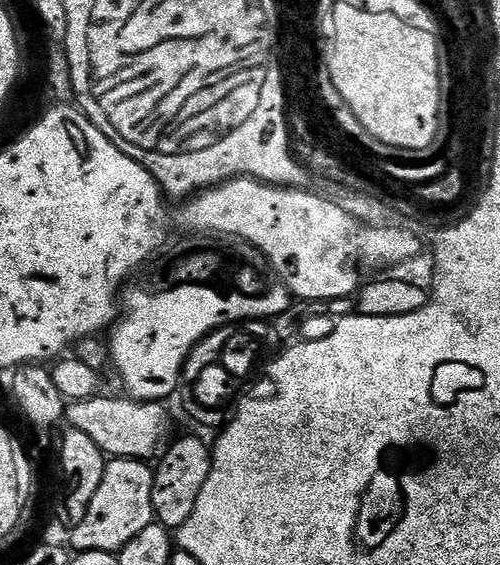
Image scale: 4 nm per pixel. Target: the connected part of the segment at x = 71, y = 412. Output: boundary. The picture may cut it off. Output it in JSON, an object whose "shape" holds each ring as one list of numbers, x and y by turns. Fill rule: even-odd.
{"shape":[[100,395,88,401,73,401,66,406,65,415,70,421,72,430,78,431,90,444,97,446,111,459,151,459,163,432,167,429,167,413,164,406,157,401,136,401,123,397,107,397]]}

